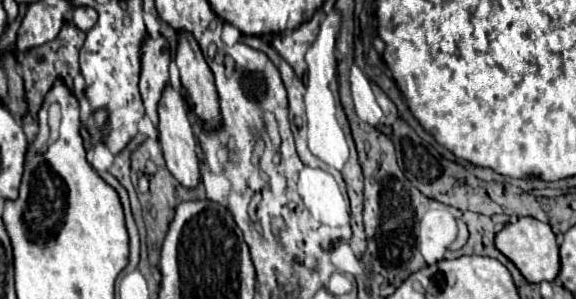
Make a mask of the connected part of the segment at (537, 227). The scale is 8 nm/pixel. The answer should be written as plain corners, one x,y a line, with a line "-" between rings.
518,218
514,224
504,226
496,234
496,248
522,272
522,276
532,282
554,282
554,278
560,272
560,252
558,252
558,242
554,232
550,230
548,224
536,220
536,218

